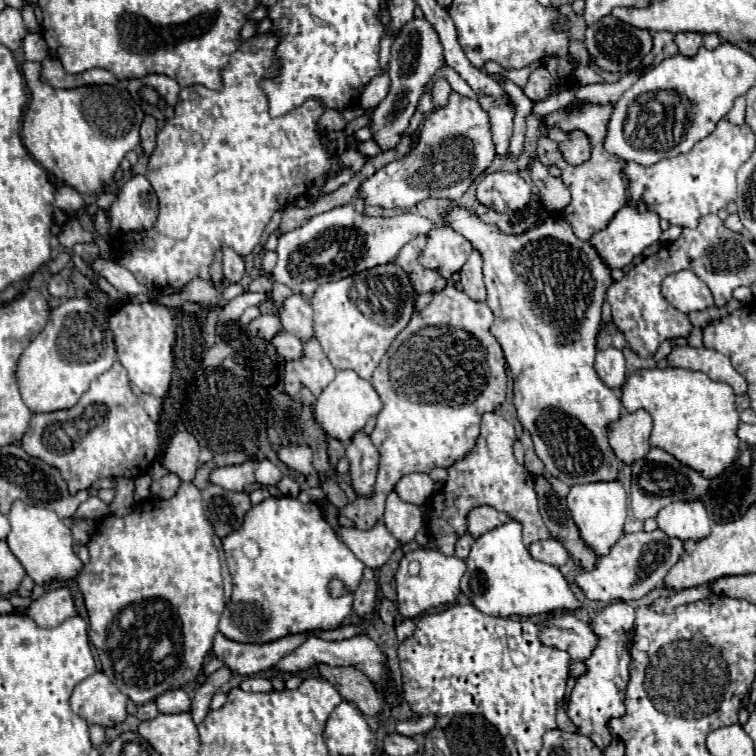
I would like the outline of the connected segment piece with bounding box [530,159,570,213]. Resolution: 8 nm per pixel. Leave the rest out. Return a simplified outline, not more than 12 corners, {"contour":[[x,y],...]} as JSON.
{"contour":[[538,159],[532,181],[550,213],[562,213],[570,201],[566,185]]}

